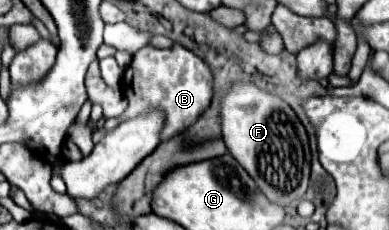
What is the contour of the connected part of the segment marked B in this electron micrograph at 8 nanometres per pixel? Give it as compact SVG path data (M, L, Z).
M174 44L170 48L154 48L144 46L134 54L134 60L130 68L124 72L122 78L122 90L128 100L128 108L118 118L108 118L104 128L98 128L94 134L94 142L98 142L104 134L104 130L112 130L120 122L138 116L140 112L146 112L150 108L160 108L166 112L166 126L162 130L162 140L168 140L188 126L196 122L196 118L208 108L212 100L212 74L208 64L186 50L180 44Z

